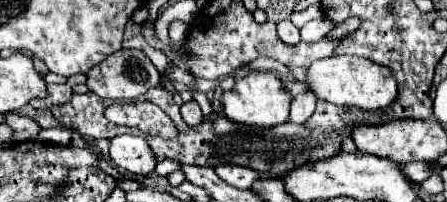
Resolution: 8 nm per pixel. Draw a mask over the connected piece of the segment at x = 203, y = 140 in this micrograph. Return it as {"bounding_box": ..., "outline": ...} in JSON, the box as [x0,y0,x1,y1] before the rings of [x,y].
{"bounding_box":[139,85,349,177],"outline":[[[161,85],[149,89],[147,93],[139,97],[139,101],[151,101],[151,103],[159,105],[169,115],[173,125],[179,129],[179,135],[173,139],[161,139],[161,137],[153,137],[153,135],[151,135],[151,139],[147,139],[151,149],[157,155],[157,161],[163,161],[169,157],[183,165],[217,167],[217,165],[231,163],[231,165],[251,167],[259,173],[271,173],[273,177],[283,177],[287,171],[291,171],[299,165],[329,159],[335,153],[339,153],[337,137],[341,137],[345,127],[349,129],[349,107],[339,107],[339,105],[333,105],[327,101],[317,101],[315,113],[303,125],[281,123],[271,129],[237,125],[217,113],[211,115],[209,119],[205,119],[199,127],[189,127],[181,119],[181,113],[173,101],[173,95],[167,89],[163,89]]]}

